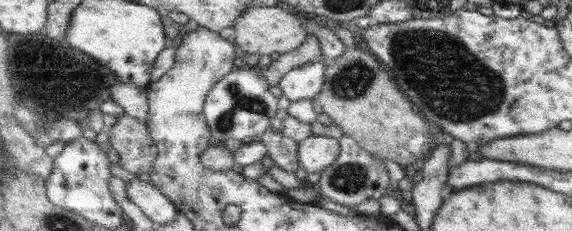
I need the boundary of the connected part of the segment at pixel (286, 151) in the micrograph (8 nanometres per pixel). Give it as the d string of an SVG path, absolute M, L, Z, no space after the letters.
M266 131L260 136L268 149L268 155L274 159L276 165L289 173L297 173L301 162L299 161L299 142L287 137L282 131Z

